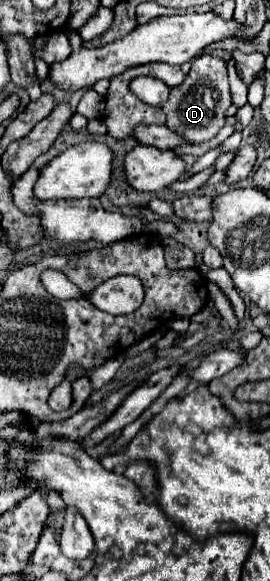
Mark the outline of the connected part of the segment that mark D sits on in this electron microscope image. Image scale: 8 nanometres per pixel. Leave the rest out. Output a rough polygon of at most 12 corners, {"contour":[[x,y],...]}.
{"contour":[[200,57],[164,103],[190,143],[212,139],[232,105],[226,61]]}

